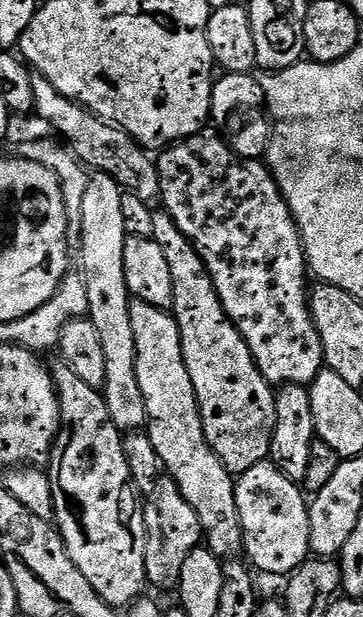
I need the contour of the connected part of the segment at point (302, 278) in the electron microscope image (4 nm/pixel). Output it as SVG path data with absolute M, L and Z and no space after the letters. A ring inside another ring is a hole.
M208 134L192 135L189 139L171 144L167 149L159 152L160 193L163 202L168 202L166 210L171 215L172 220L178 225L178 229L196 246L197 253L204 258L204 264L214 281L214 289L222 301L225 313L228 314L228 320L236 326L238 333L246 341L246 345L250 349L250 353L254 357L254 361L258 365L258 369L265 381L271 383L273 388L276 389L289 387L290 385L308 387L318 377L318 373L325 370L326 364L322 337L318 333L312 310L308 304L310 298L310 282L308 283L308 279L310 280L310 268L308 266L308 258L304 255L304 243L300 240L300 230L296 228L296 220L292 218L292 210L288 208L284 194L280 192L275 174L269 168L267 171L263 167L265 164L261 160L241 159L219 134L216 134L217 136Z

